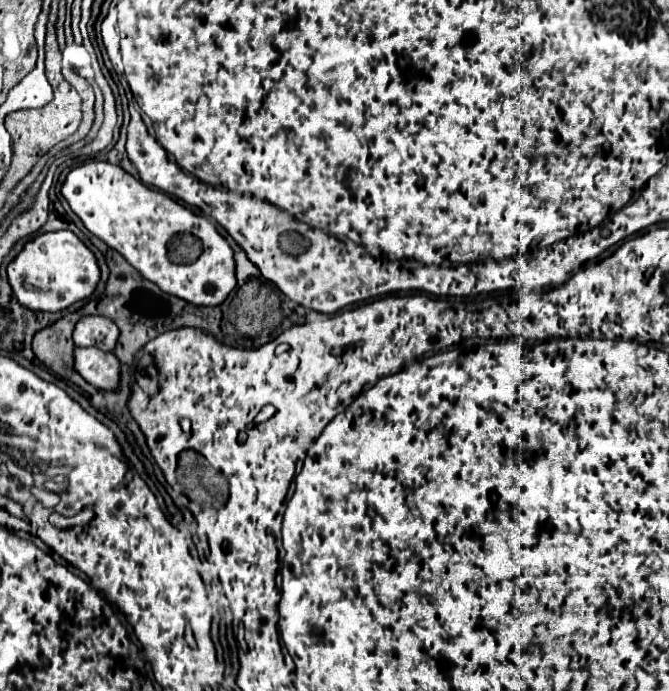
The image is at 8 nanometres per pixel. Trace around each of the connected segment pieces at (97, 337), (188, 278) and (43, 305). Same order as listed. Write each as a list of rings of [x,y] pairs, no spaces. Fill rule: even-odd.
[[[99,315],[81,317],[73,331],[73,341],[77,347],[99,347],[103,351],[113,351],[117,337],[117,325],[109,317]]]
[[[107,161],[85,163],[67,175],[61,193],[73,213],[95,237],[119,251],[145,279],[159,285],[161,291],[193,305],[221,305],[235,289],[233,249],[217,233],[215,225],[179,205],[169,195],[149,189],[119,165]],[[175,233],[191,233],[201,241],[201,255],[197,261],[187,265],[175,265],[169,261],[167,241]]]
[[[55,231],[55,233],[41,233],[37,237],[33,237],[31,241],[25,243],[23,251],[9,263],[7,267],[7,277],[9,277],[9,285],[17,297],[17,301],[33,311],[63,311],[69,305],[73,305],[75,301],[81,301],[85,297],[89,297],[101,277],[99,265],[95,255],[85,247],[83,241],[79,241],[71,231]]]

